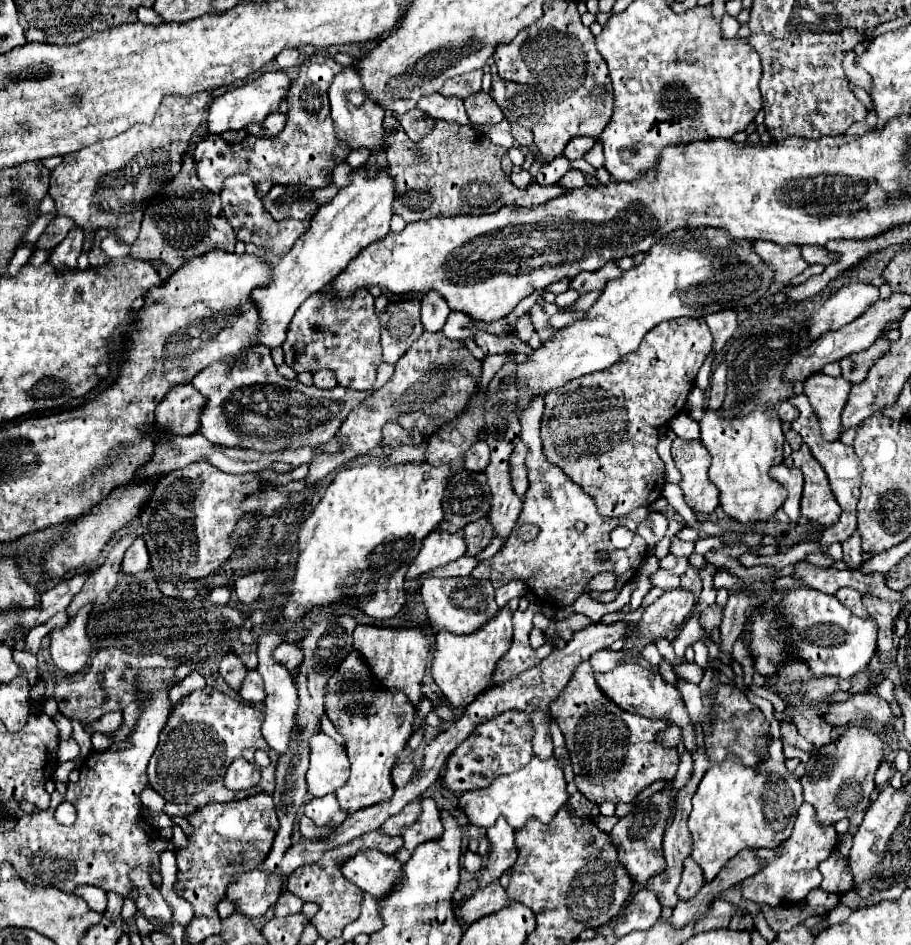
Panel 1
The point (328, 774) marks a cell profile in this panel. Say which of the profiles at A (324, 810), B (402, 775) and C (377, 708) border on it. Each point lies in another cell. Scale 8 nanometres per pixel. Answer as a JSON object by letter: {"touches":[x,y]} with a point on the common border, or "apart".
{"A":{"touches":[324,795]},"B":"apart","C":{"touches":[349,771]}}

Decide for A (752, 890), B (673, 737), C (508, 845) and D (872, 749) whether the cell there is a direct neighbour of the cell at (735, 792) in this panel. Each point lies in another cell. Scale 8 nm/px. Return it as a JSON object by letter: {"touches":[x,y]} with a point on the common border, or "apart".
{"A":{"touches":[788,836]},"B":"apart","C":"apart","D":{"touches":[802,790]}}

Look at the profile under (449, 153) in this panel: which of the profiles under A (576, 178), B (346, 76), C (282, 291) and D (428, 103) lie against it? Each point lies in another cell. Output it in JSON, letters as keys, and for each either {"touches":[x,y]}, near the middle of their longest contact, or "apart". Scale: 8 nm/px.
{"A":{"touches":[563,186]},"B":{"touches":[384,140]},"C":{"touches":[395,187]},"D":{"touches":[458,123]}}

